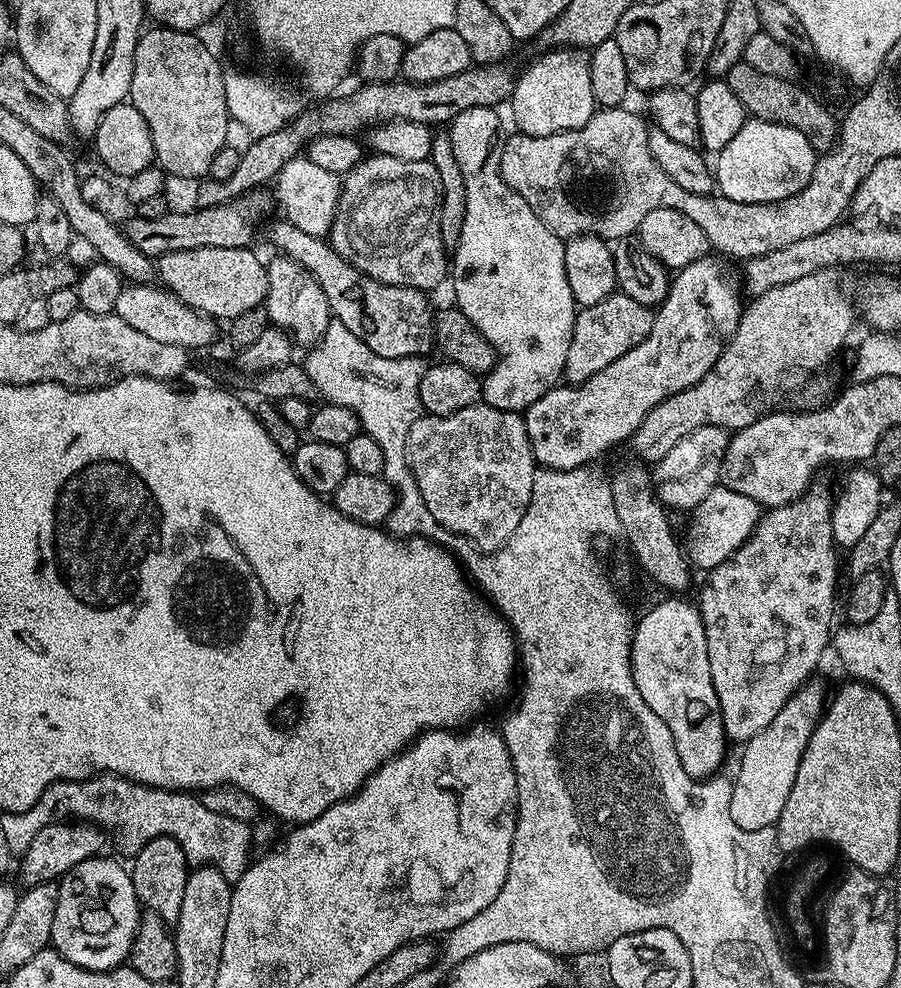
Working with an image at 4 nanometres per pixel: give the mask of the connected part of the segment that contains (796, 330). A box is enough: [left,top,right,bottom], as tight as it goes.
[630,267,858,466]

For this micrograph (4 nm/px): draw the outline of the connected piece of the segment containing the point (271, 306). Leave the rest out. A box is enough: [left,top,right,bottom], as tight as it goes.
[263,254,333,346]

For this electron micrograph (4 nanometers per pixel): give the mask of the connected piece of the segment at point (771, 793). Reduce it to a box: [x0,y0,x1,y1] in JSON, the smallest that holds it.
[732,682,822,829]

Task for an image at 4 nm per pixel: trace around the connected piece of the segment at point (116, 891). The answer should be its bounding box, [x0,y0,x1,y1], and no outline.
[51,858,142,972]

